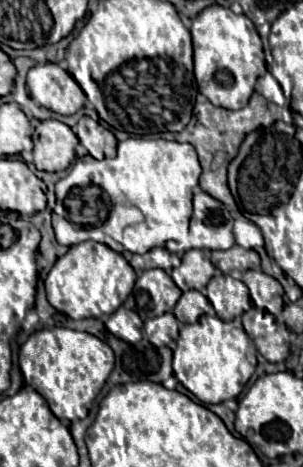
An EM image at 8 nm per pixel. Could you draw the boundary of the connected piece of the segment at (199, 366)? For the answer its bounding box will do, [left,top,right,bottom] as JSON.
[172,315,256,403]

